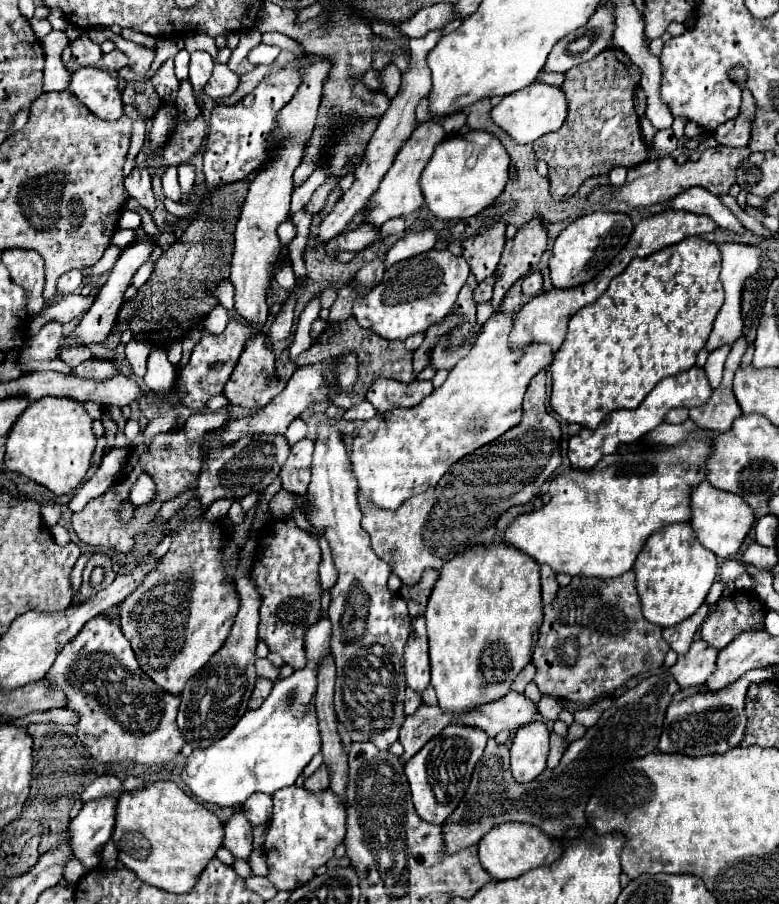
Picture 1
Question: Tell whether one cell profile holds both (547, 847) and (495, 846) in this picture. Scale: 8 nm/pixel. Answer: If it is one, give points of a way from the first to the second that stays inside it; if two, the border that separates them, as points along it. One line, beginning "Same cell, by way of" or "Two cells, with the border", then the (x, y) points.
Same cell, by way of (511, 851)

